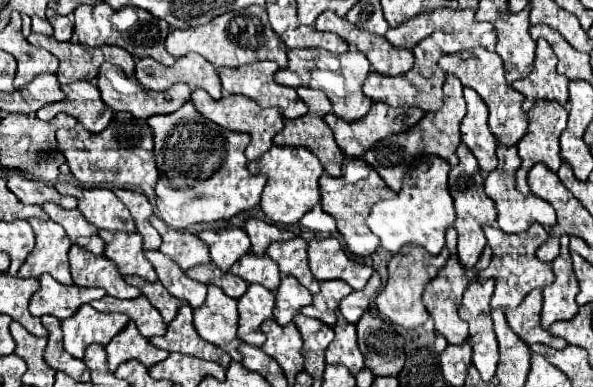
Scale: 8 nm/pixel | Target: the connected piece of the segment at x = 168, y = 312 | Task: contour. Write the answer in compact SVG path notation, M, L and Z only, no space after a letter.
M124 276L124 280L126 280L128 284L132 284L132 286L136 286L136 288L142 290L142 294L144 294L144 296L154 304L154 308L162 314L162 318L164 318L166 324L176 318L178 308L184 304L182 300L174 298L160 282L146 282L146 280L138 278L138 276Z

